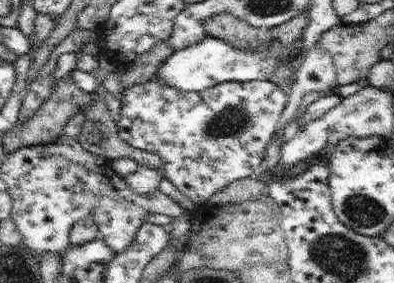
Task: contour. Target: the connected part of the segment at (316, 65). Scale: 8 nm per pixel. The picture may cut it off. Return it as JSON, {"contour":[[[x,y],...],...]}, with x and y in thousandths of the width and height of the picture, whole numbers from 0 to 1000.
{"contour":[[[815,170],[779,177],[777,212],[751,258],[749,293],[736,307],[726,382],[716,389],[716,410],[703,445],[701,470],[726,481],[741,473],[731,445],[751,410],[764,371],[766,343],[787,325],[822,322],[830,336],[850,325],[855,297],[853,247],[843,205],[832,184]]]}

